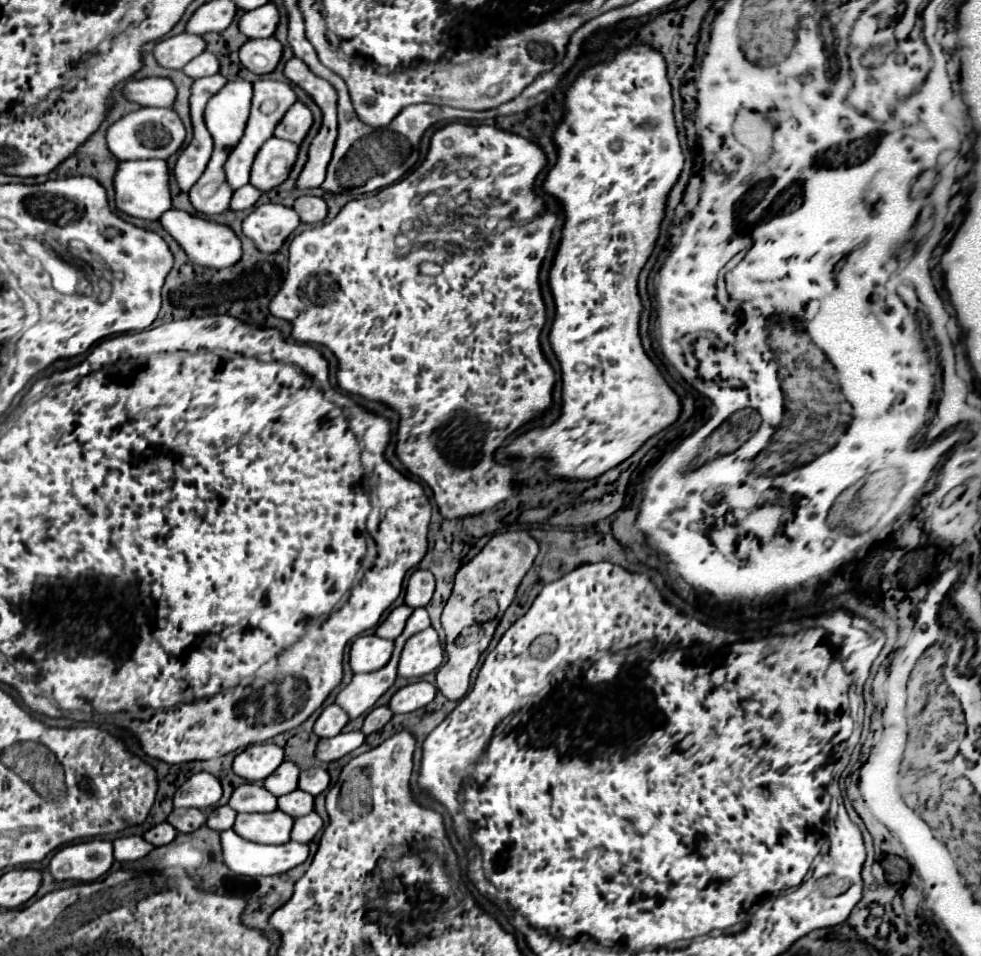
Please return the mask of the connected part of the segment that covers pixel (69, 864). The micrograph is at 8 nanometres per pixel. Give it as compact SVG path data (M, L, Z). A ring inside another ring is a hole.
M92 840L60 848L52 856L48 870L58 882L94 882L110 870L112 862L112 844Z

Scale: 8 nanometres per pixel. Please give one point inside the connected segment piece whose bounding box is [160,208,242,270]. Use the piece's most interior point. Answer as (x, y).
(208, 244)

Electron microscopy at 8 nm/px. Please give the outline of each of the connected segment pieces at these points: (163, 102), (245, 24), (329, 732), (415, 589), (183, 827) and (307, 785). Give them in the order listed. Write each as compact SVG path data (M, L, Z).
M140 78L128 80L124 86L124 98L140 106L172 106L176 88L168 78Z
M264 4L260 8L254 8L250 12L244 12L238 20L240 32L248 38L270 38L278 24L278 10L274 4Z
M330 704L318 716L318 720L314 724L314 734L320 738L332 738L342 732L346 722L348 722L348 714L340 706Z
M416 570L408 580L404 604L410 606L410 608L426 606L430 602L432 594L434 594L434 576L432 576L432 572L430 570Z
M174 808L168 816L168 822L178 832L194 832L206 824L206 814L196 808Z
M324 768L304 770L298 780L298 788L312 794L312 796L318 796L320 792L324 792L328 788L328 784L330 784L330 776Z

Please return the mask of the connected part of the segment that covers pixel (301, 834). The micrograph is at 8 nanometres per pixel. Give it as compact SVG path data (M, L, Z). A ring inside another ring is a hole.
M310 812L308 816L302 816L302 818L294 820L292 840L296 840L296 842L310 842L320 828L322 828L322 818L316 812Z

